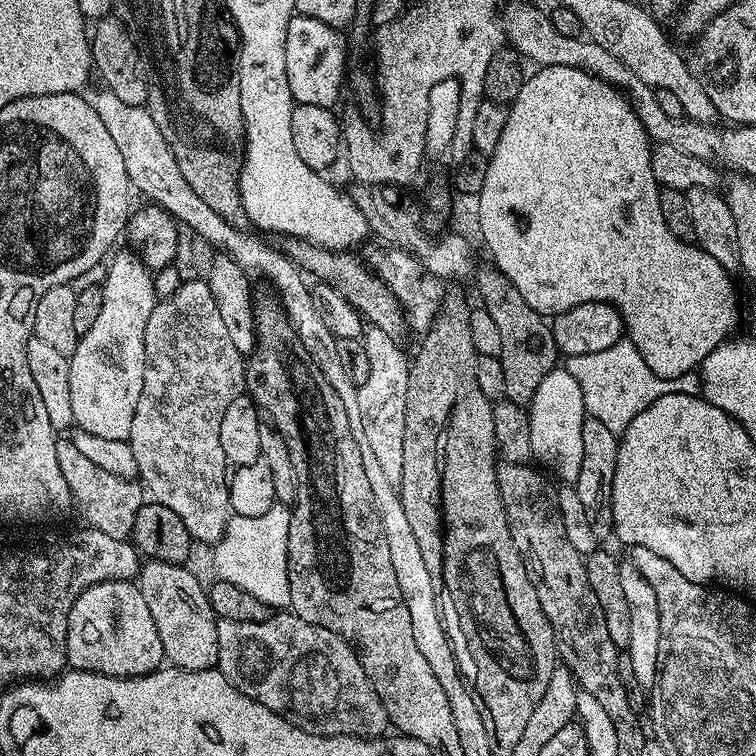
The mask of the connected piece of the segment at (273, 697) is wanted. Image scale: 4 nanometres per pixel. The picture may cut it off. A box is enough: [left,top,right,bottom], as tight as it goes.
[217,610,389,738]

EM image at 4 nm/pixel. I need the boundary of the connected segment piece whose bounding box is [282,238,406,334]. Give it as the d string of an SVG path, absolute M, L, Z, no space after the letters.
M288 238L282 245L287 257L305 273L313 272L320 280L325 280L341 297L348 300L357 312L363 314L371 323L382 331L392 334L395 328L405 327L406 315L395 295L383 283L376 272L364 269L355 251L331 252L328 248L320 248L317 244L309 244L306 240Z

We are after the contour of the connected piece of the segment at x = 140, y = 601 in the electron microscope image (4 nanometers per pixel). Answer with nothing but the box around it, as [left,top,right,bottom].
[66,580,165,676]

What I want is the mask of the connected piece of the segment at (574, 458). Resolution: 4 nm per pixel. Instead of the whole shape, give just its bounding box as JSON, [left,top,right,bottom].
[528,367,585,486]

